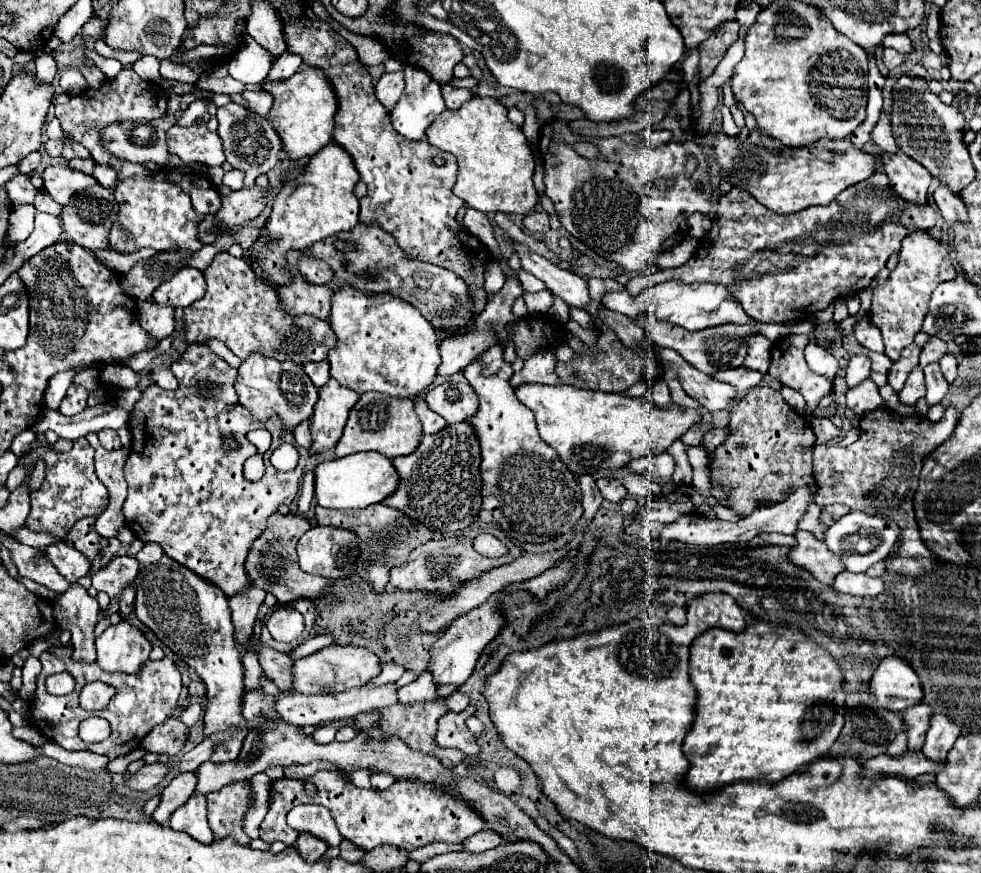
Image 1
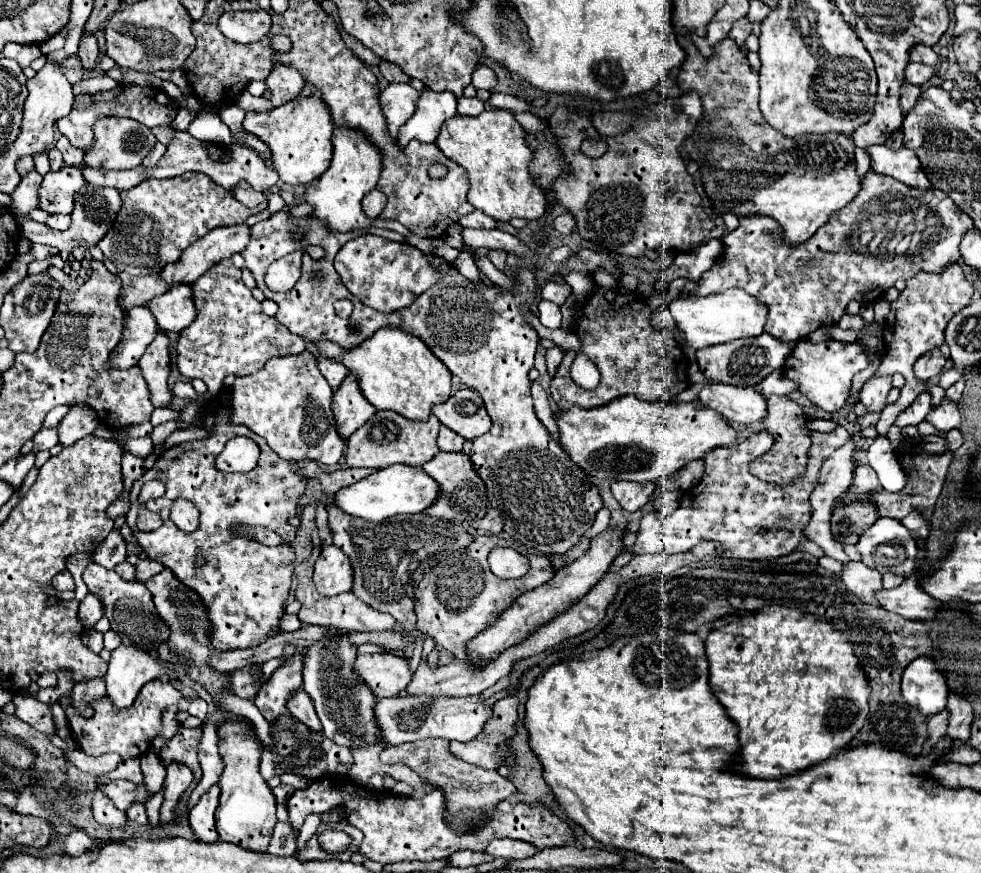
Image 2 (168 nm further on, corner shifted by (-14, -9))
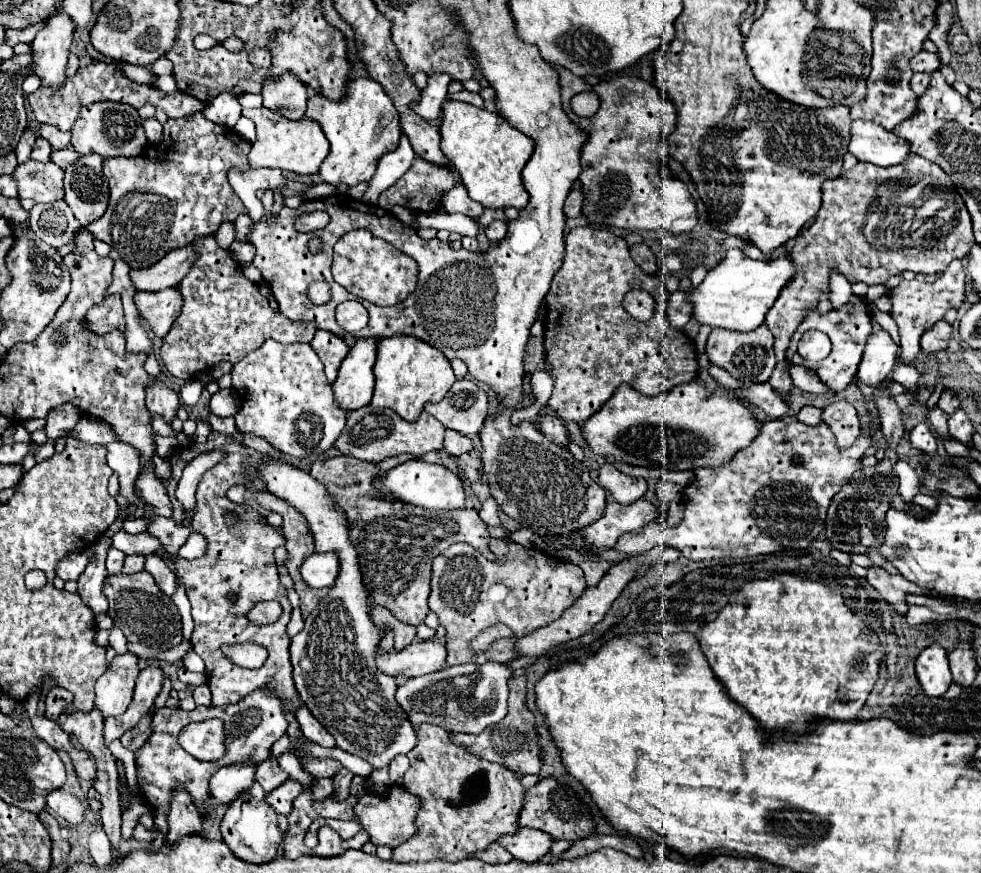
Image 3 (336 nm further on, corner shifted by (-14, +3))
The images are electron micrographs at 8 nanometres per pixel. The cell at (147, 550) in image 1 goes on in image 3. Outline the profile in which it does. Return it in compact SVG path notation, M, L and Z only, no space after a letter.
M142 554L126 556L126 564L124 564L122 572L132 574L132 572L140 572L140 570L144 570L144 558L146 558L146 556L142 556Z

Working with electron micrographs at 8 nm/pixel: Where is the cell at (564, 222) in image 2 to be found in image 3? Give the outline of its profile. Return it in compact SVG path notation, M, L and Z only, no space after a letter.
M572 188L564 204L564 214L566 218L576 218L580 216L580 210L582 210L582 192L578 188Z

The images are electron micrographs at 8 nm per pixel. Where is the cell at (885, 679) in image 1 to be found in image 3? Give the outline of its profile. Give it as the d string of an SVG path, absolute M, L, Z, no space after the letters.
M932 644L916 658L916 676L926 696L942 696L952 684L948 654L940 644Z

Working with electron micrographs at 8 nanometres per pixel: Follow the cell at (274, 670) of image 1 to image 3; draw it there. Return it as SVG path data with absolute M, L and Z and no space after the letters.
M302 704L302 706L296 710L296 720L298 720L298 724L300 724L302 734L304 734L308 740L318 742L320 746L336 746L332 734L328 734L328 730L326 730L312 714L308 714L308 706L306 706L306 704Z

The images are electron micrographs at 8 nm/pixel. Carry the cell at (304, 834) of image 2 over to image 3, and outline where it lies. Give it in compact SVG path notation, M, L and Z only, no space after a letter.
M330 778L315 780L311 786L311 790L314 798L318 801L322 801L333 794L334 784Z

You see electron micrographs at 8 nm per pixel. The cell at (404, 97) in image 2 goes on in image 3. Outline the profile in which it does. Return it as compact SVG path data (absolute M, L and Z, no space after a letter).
M372 78L351 79L346 87L346 98L340 102L332 102L322 94L314 94L308 98L306 116L320 122L330 142L330 154L322 162L318 174L334 188L340 188L340 184L350 188L358 182L370 180L376 172L378 160L398 148L400 114L382 84Z

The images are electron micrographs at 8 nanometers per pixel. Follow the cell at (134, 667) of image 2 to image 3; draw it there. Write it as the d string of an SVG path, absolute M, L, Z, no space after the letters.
M132 652L114 656L106 672L96 682L96 702L94 706L102 710L104 716L120 716L126 712L134 682L138 678L138 658Z

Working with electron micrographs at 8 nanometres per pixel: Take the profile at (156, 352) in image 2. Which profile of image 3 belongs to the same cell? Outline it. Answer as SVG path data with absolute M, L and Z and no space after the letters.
M154 376L154 380L146 388L146 406L150 414L162 414L170 422L176 414L178 404L180 404L178 394L170 390L158 376Z

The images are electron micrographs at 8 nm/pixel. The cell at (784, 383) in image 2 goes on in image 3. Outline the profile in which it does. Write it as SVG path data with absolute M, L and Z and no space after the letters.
M790 366L788 374L794 382L794 386L798 386L804 392L814 392L814 394L822 394L824 386L820 386L820 378L816 378L816 372L812 368L806 366Z

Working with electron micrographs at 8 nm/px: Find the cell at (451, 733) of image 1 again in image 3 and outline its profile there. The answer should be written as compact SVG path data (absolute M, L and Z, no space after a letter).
M526 676L520 678L510 678L508 680L510 688L510 698L508 698L508 714L502 722L496 726L490 726L482 734L450 734L450 740L464 748L466 752L480 756L490 762L504 764L512 772L520 774L538 774L540 772L540 746L538 746L538 734L534 730L534 716L526 708Z

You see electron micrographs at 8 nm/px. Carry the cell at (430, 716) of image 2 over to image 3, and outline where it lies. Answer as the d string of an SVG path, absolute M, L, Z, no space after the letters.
M486 662L486 664L460 664L448 666L434 674L424 676L424 690L418 680L406 680L396 688L396 702L408 714L412 726L424 722L440 726L448 732L480 734L484 728L498 724L506 716L508 700L508 678L512 670L506 664Z

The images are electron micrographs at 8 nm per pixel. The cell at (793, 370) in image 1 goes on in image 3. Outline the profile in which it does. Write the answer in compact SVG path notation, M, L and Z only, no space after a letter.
M852 296L852 300L848 304L844 304L838 310L830 310L826 316L820 316L818 310L812 308L812 312L808 314L808 318L804 318L804 322L800 324L798 330L802 330L802 332L804 330L824 330L832 340L832 352L830 352L828 358L824 358L820 362L808 362L796 352L796 346L798 346L798 340L800 340L802 334L794 334L790 348L786 350L786 360L790 364L804 364L804 366L812 368L832 392L842 392L854 380L854 376L858 372L858 364L862 360L862 354L864 354L866 340L872 334L872 322L870 322L870 316L868 316L868 302L858 298L858 296Z

